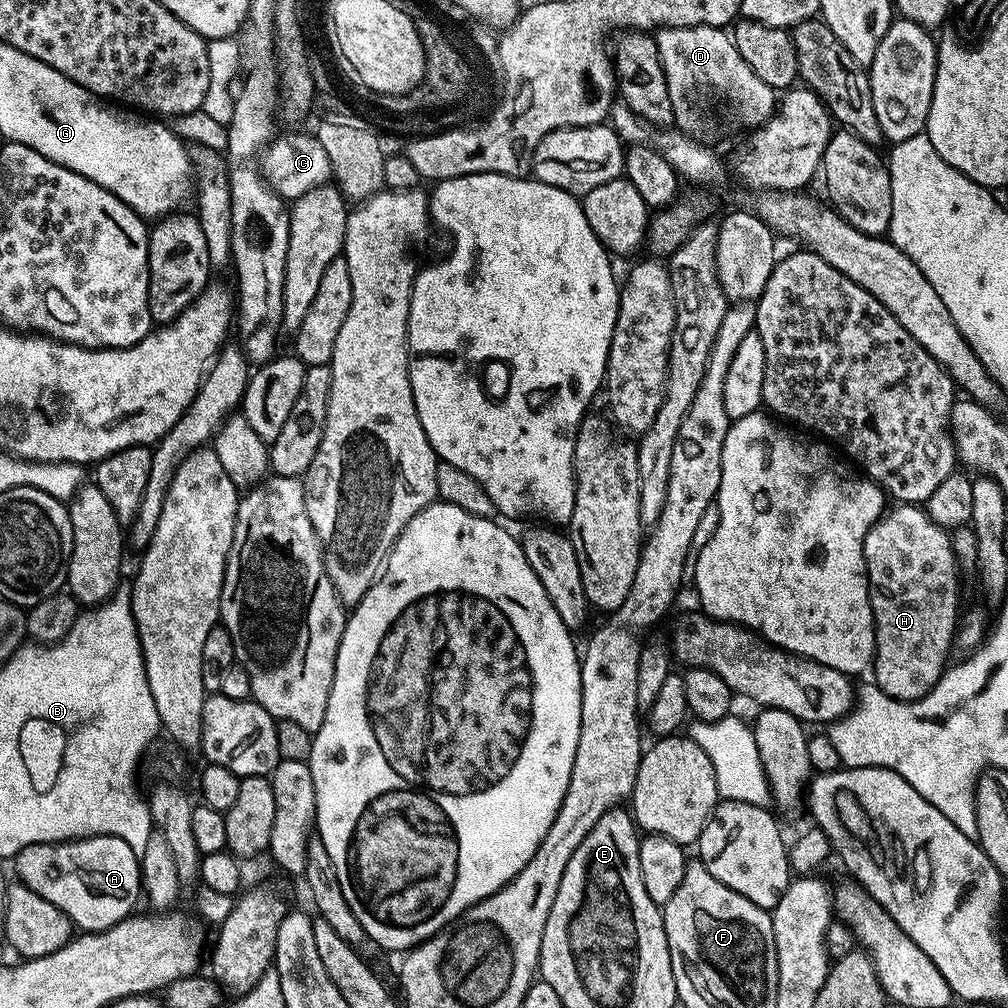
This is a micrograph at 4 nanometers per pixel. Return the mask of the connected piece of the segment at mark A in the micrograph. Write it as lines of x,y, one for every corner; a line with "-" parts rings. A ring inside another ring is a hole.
86,836
82,840
66,840
62,844
31,844
26,846
20,853
15,856
14,864
16,864
16,872
19,883
25,884
30,890
34,890
34,894
38,894
42,898
46,898
46,902
50,902
54,906
58,906
58,910
62,910
62,914
66,914
68,919
81,933
85,932
101,932
110,926
114,926
118,922
125,920
127,916
133,915
136,899
141,899
142,885
140,882
140,858
134,854
134,850
130,850
130,846
126,846
126,842
122,842
122,838
114,838
113,836

